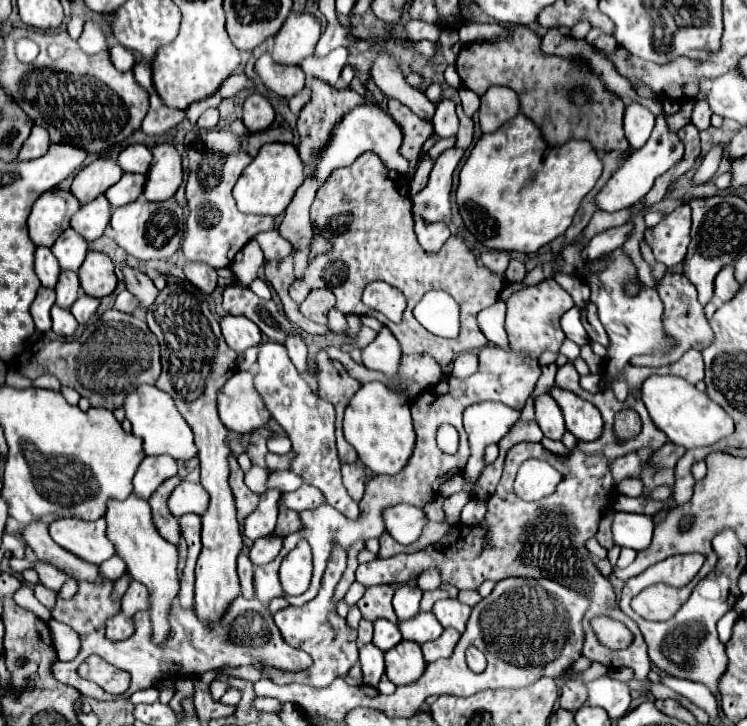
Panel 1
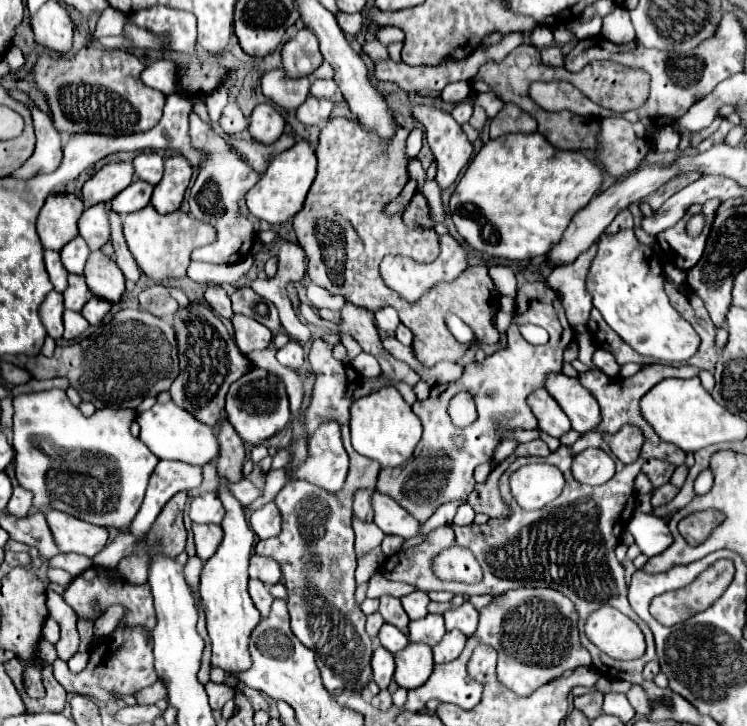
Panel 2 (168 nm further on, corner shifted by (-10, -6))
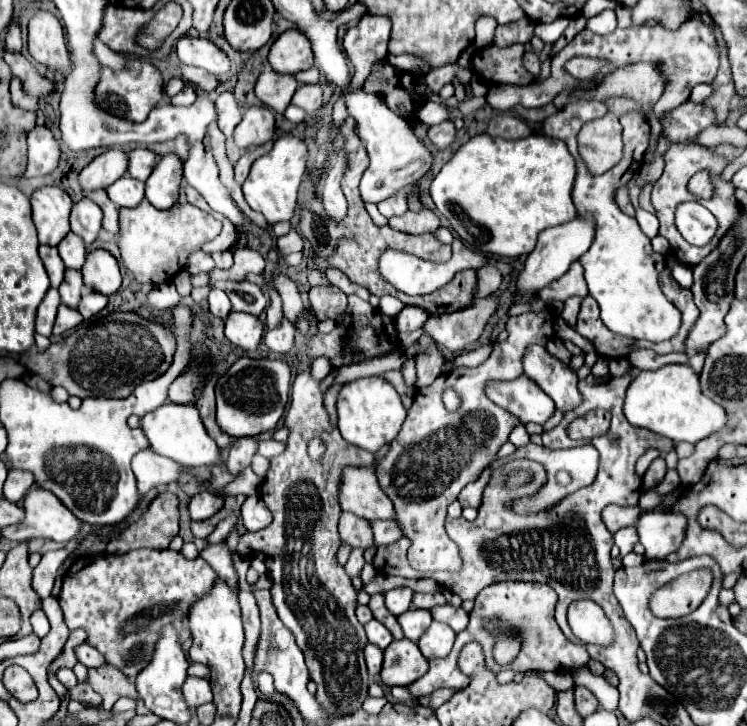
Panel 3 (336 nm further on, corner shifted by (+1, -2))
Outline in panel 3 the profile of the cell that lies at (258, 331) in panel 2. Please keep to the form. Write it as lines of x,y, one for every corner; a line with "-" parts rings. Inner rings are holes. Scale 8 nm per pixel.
230,312
226,318
226,338
252,352
258,348
260,340
264,334
264,324
260,322
260,318
252,316
252,314
244,314
244,312

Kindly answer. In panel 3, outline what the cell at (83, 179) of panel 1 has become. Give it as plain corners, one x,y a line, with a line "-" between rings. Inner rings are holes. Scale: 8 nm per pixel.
112,148
96,156
78,176
82,190
108,188
112,182
122,178
128,170
128,154

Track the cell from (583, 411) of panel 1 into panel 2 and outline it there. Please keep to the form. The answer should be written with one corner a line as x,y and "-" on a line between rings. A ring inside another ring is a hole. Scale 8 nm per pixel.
551,374
547,378
545,388
567,414
573,430
585,434
599,426
601,422
599,404
591,396
591,392
579,384
577,378
567,378
565,374

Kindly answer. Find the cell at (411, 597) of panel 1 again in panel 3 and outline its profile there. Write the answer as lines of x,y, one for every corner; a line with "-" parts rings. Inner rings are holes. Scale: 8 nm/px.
394,588
394,590
388,590
384,594
384,602
386,602
386,608
394,614
394,616
400,616
402,612
406,612
412,604
412,590
408,588

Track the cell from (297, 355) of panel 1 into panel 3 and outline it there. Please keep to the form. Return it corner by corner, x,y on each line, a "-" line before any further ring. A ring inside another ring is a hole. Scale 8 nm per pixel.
292,230
292,232
288,232
286,236
280,236
278,242
276,242
276,246
278,246
278,252
280,252
280,254
300,252
300,250
304,248
304,238
302,238
296,230

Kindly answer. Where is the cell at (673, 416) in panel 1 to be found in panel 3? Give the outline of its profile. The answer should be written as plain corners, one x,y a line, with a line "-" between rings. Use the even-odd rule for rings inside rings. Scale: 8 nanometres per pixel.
666,364
658,370
638,372
626,390
624,414
630,424
664,434
674,444
698,442
726,424
724,408
700,392
698,374
688,364

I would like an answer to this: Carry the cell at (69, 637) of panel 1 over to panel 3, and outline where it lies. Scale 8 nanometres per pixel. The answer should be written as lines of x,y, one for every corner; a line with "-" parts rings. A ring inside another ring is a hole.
62,668
62,670
58,670
58,674
56,674
56,678
70,690
70,688
74,688
76,684
78,684
78,680
76,680
76,674
70,670
70,668

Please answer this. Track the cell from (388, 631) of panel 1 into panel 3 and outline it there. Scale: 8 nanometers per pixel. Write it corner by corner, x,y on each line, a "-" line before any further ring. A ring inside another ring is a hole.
370,620
364,628
366,628
366,636
368,636
368,640
370,640
372,644
376,644
378,648
382,648
382,650
394,640
392,634
388,632
388,628
382,626
378,620

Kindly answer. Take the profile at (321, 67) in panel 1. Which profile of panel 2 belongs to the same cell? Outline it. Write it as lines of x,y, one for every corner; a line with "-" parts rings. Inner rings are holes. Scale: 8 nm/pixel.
315,80
313,86
311,86
311,94
313,96
319,96
319,98
321,96
327,96
327,98
331,98
335,102
341,102
343,100
341,90
339,90
339,86
337,86
335,80

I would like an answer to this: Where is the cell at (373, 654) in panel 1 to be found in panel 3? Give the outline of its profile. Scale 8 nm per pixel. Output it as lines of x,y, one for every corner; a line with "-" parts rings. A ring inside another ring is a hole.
366,644
364,656
366,656
366,664
368,664
368,674
370,676
380,674
380,668
382,668
382,650
378,646
374,646
374,644

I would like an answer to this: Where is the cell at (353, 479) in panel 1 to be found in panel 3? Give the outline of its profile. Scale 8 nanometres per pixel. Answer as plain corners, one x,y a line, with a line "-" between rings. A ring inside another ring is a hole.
344,512
340,516
340,538
342,538
342,542
362,548
362,550
366,550
374,544
374,536
368,526
368,520
358,518
350,512

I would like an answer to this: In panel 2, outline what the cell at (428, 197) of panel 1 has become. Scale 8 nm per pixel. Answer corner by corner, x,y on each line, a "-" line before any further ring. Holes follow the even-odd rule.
413,104
413,116
427,130
427,142
437,160
437,184
441,190
449,188
459,172
467,166
473,156
473,146
467,142
465,132
453,120
451,114
443,110
427,110
423,104

